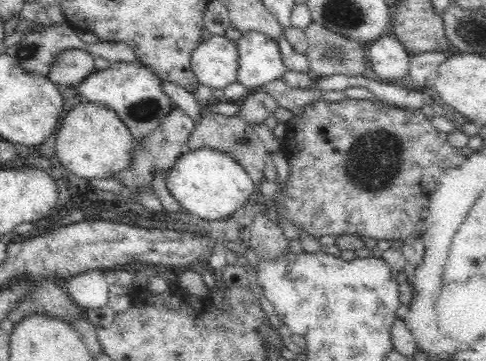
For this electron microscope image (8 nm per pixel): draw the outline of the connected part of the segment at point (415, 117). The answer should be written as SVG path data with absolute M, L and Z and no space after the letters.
M345 96L337 102L328 102L324 99L312 102L302 108L300 115L295 115L284 129L284 133L280 135L283 143L282 151L287 157L289 163L289 177L286 182L285 198L282 200L287 211L287 219L298 229L305 230L308 235L314 238L323 236L340 236L345 234L353 234L362 239L374 238L376 240L403 240L409 238L421 238L425 233L426 219L429 209L429 197L426 195L428 191L424 189L428 179L424 179L424 175L430 175L430 167L434 165L436 159L436 175L440 175L445 169L458 167L462 165L466 156L460 148L456 148L448 142L448 135L445 132L438 132L431 122L428 115L428 109L402 109L390 108L388 104L378 103L366 99L351 99Z

